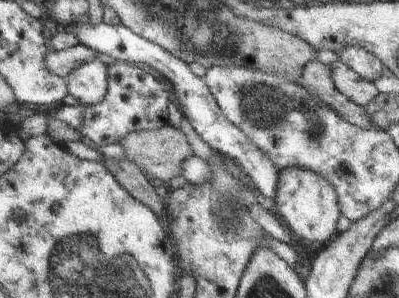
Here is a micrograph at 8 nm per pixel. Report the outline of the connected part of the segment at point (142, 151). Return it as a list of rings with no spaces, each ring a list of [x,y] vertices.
[[[170,124],[152,131],[128,134],[120,145],[125,151],[125,159],[137,164],[152,180],[163,185],[167,185],[169,180],[173,180],[173,178],[178,178],[177,176],[183,176],[183,162],[195,154],[187,136]]]

